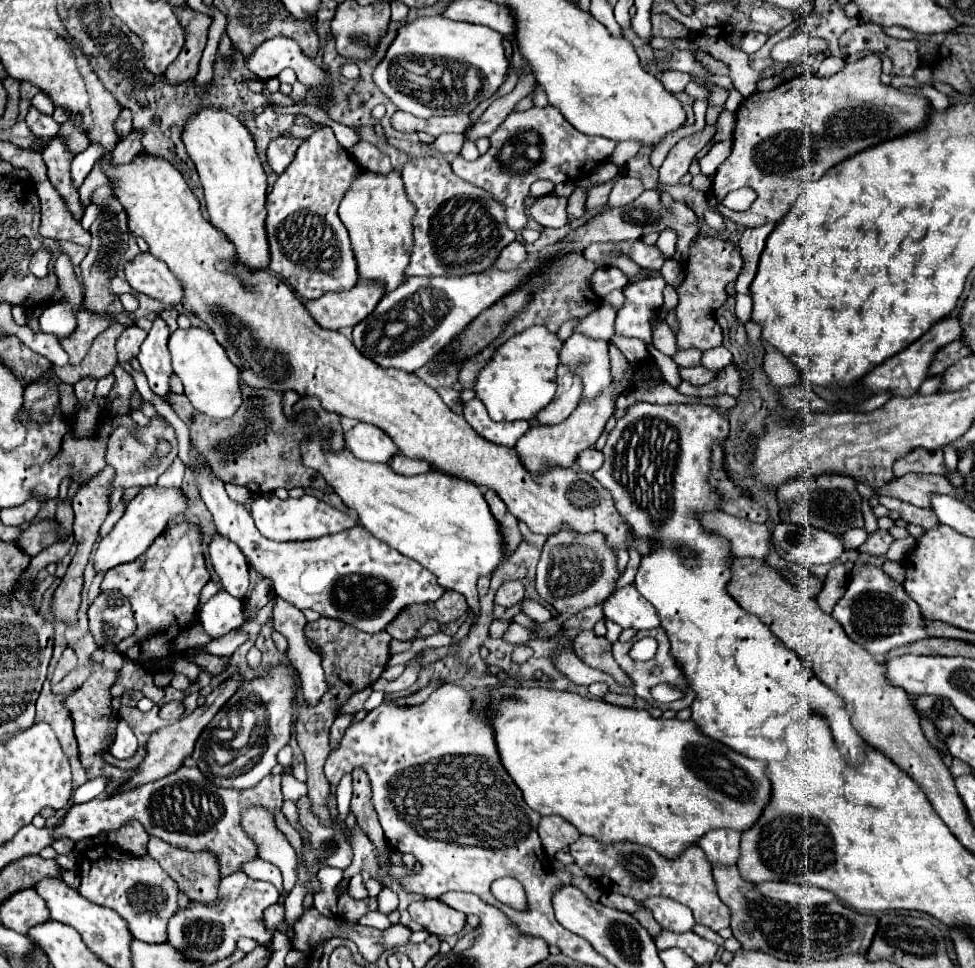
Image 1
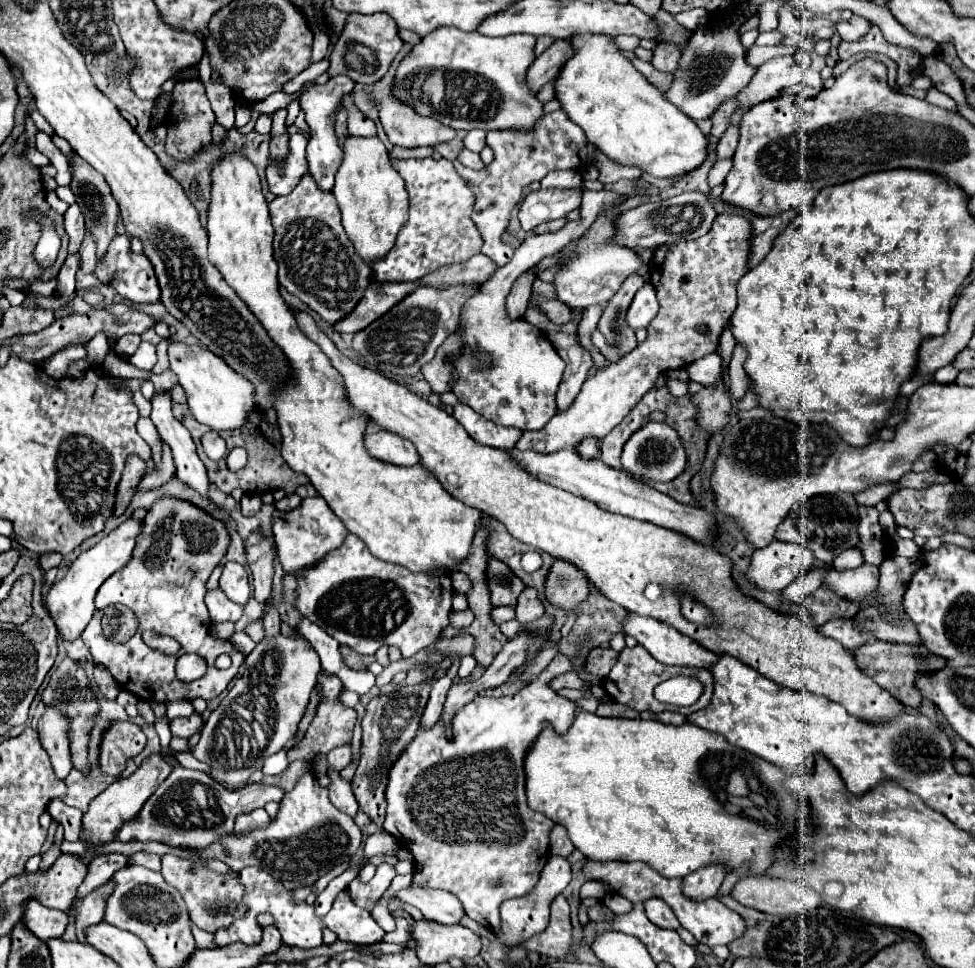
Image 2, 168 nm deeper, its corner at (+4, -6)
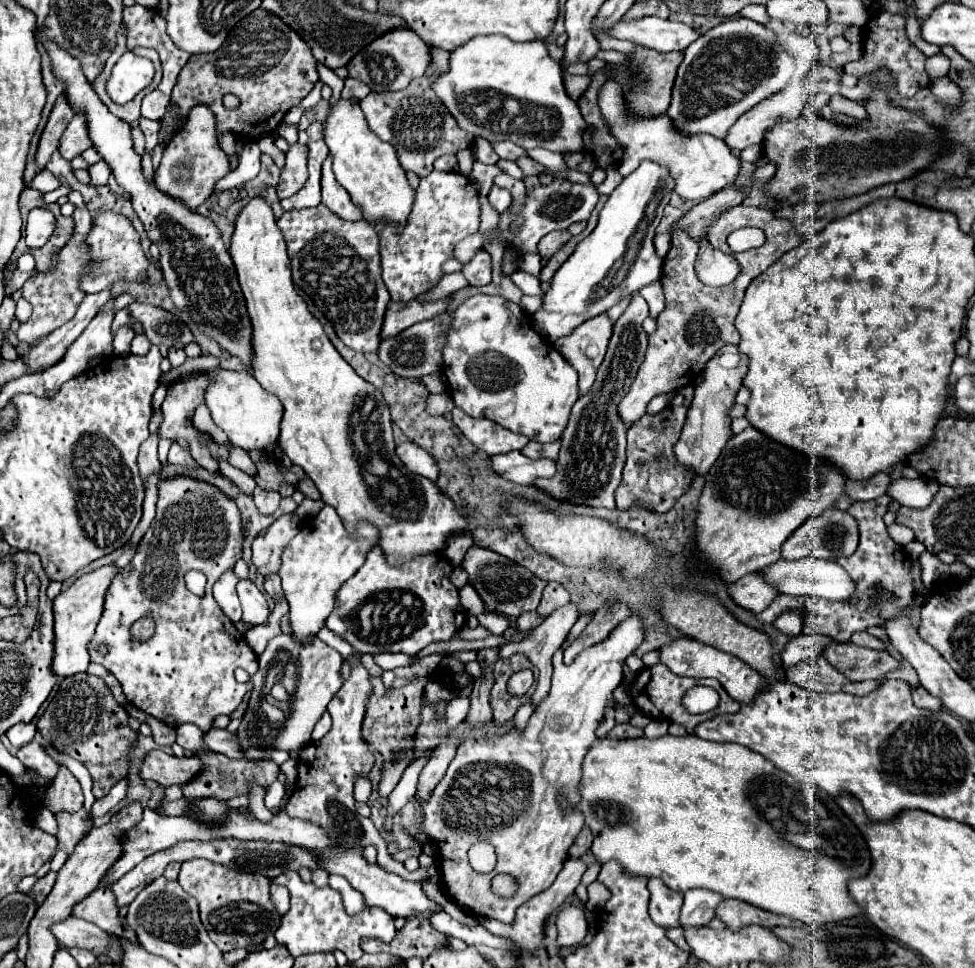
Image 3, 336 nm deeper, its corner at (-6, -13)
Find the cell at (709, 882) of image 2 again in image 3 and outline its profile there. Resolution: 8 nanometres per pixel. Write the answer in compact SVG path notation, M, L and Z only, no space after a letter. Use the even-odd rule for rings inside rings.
M691 889L685 891L685 901L681 907L679 925L683 929L697 929L707 925L715 915L715 905L719 905L723 897L717 893L711 893L707 889Z

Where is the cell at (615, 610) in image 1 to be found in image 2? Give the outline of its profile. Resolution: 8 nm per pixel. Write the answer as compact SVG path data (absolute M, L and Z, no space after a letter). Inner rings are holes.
M629 612L623 618L621 626L623 626L625 634L633 636L641 646L645 646L649 650L651 656L655 656L655 660L659 660L663 664L681 664L681 666L701 666L701 668L705 668L705 666L709 666L709 664L713 664L717 660L717 654L705 650L693 638L681 634L673 626L669 626L665 622L659 622L655 618L647 618L647 616L639 616L639 614Z

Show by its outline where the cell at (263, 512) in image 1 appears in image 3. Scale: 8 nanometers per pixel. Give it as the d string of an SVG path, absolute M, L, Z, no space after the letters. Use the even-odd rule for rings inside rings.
M325 505L309 523L301 527L297 537L283 549L279 567L285 599L289 601L289 625L293 639L299 643L309 643L311 637L317 637L335 607L339 587L361 569L367 553L379 545L379 539L379 529L367 521L359 521L359 539L349 535L331 505Z

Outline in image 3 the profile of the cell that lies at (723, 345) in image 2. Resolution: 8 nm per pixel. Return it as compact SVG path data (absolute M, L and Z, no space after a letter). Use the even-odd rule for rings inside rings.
M725 345L705 363L705 369L701 373L703 381L695 387L695 397L687 413L681 439L675 445L677 463L683 465L685 469L691 469L693 475L705 475L719 457L719 453L723 451L725 443L731 439L731 419L727 417L727 411L735 403L735 395L741 387L745 373L747 357L739 353L735 345Z

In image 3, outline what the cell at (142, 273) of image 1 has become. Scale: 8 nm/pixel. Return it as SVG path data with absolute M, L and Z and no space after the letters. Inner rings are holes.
M97 211L95 219L93 219L93 227L85 239L85 243L91 247L91 255L89 255L89 263L83 269L81 277L79 277L79 289L85 293L97 293L99 289L105 289L107 285L119 281L119 279L127 279L127 281L139 281L149 277L151 283L161 281L161 271L157 267L153 267L139 243L139 235L133 227L133 223L115 211Z

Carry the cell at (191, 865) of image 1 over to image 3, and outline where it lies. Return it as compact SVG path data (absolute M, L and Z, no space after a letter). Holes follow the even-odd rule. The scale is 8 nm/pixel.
M191 859L183 863L177 881L191 897L197 899L201 923L221 951L261 945L281 925L283 915L277 913L271 901L269 879L259 873L243 873L207 859Z

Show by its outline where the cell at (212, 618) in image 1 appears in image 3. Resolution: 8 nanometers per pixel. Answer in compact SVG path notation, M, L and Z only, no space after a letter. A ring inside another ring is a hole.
M229 569L213 585L213 597L215 597L215 601L219 603L219 607L223 609L223 613L233 623L241 621L241 605L239 605L237 589L235 589L237 583L239 583L239 577L233 573L233 569Z

